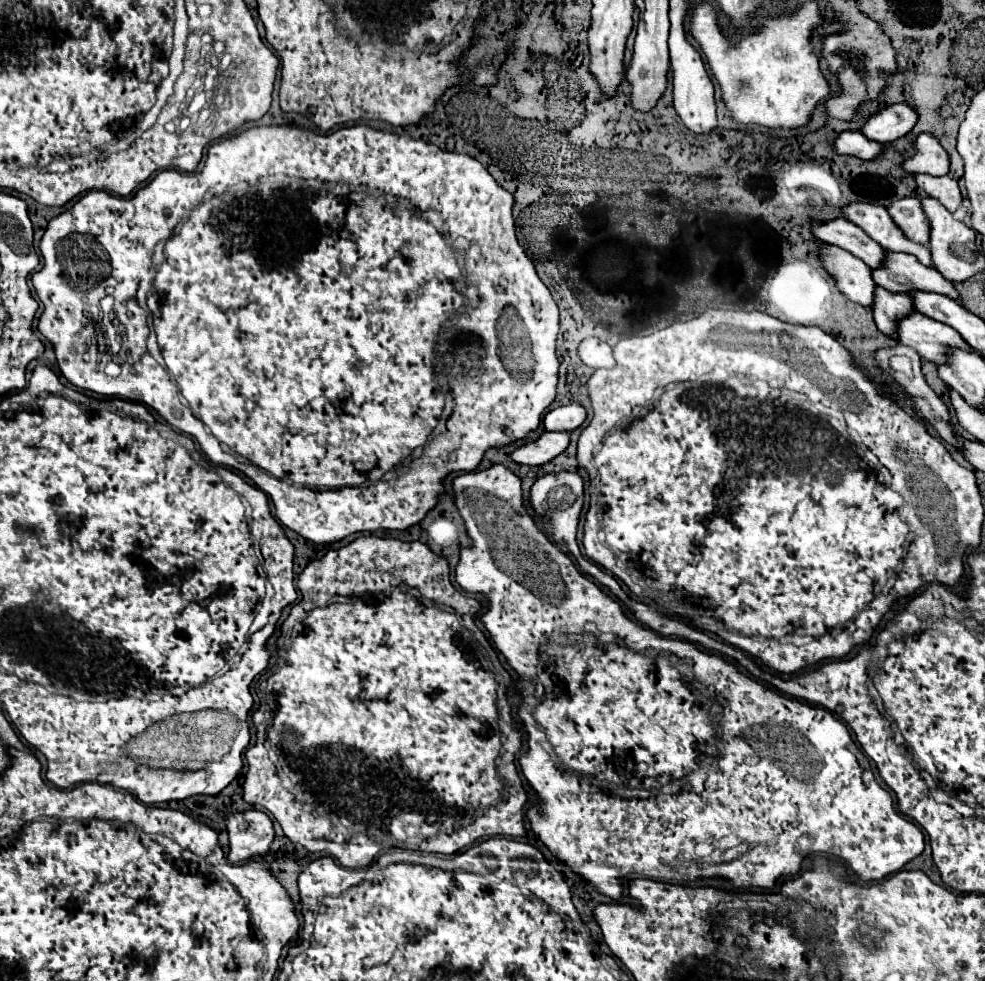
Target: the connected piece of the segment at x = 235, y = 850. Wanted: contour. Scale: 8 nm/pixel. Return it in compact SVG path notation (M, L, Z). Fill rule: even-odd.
M247 810L227 816L231 864L247 862L257 856L267 856L273 844L273 822L265 812Z

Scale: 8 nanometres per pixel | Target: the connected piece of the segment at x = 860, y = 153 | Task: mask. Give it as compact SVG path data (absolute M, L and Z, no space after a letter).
M841 132L837 134L837 138L831 144L835 154L851 154L863 160L871 160L877 158L881 152L881 146L867 140L861 132Z

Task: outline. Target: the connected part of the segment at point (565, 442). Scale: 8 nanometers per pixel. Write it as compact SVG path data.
M545 432L537 440L525 442L517 450L509 454L509 458L517 464L525 466L541 466L555 456L559 456L569 446L569 434L565 432Z

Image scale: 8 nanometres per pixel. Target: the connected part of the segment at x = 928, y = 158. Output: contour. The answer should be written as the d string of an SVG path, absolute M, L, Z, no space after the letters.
M919 134L917 140L913 142L913 154L905 152L901 168L909 174L919 172L919 174L943 176L949 172L949 156L935 136Z

